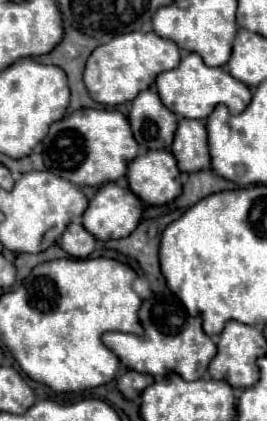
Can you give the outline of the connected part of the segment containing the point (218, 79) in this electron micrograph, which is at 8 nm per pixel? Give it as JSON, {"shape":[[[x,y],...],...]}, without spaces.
{"shape":[[[185,54],[177,68],[161,72],[157,76],[157,92],[173,114],[179,118],[197,120],[205,120],[217,104],[225,104],[231,114],[241,114],[241,110],[245,110],[245,106],[251,102],[251,90],[243,82],[237,82],[237,78],[233,78],[225,68],[205,66],[199,54]]]}

